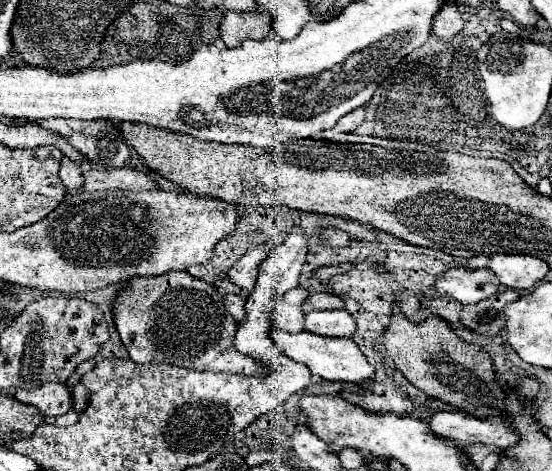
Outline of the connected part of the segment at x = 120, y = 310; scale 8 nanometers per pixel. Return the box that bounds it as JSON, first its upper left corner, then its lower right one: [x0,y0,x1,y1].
[115,272,269,376]

